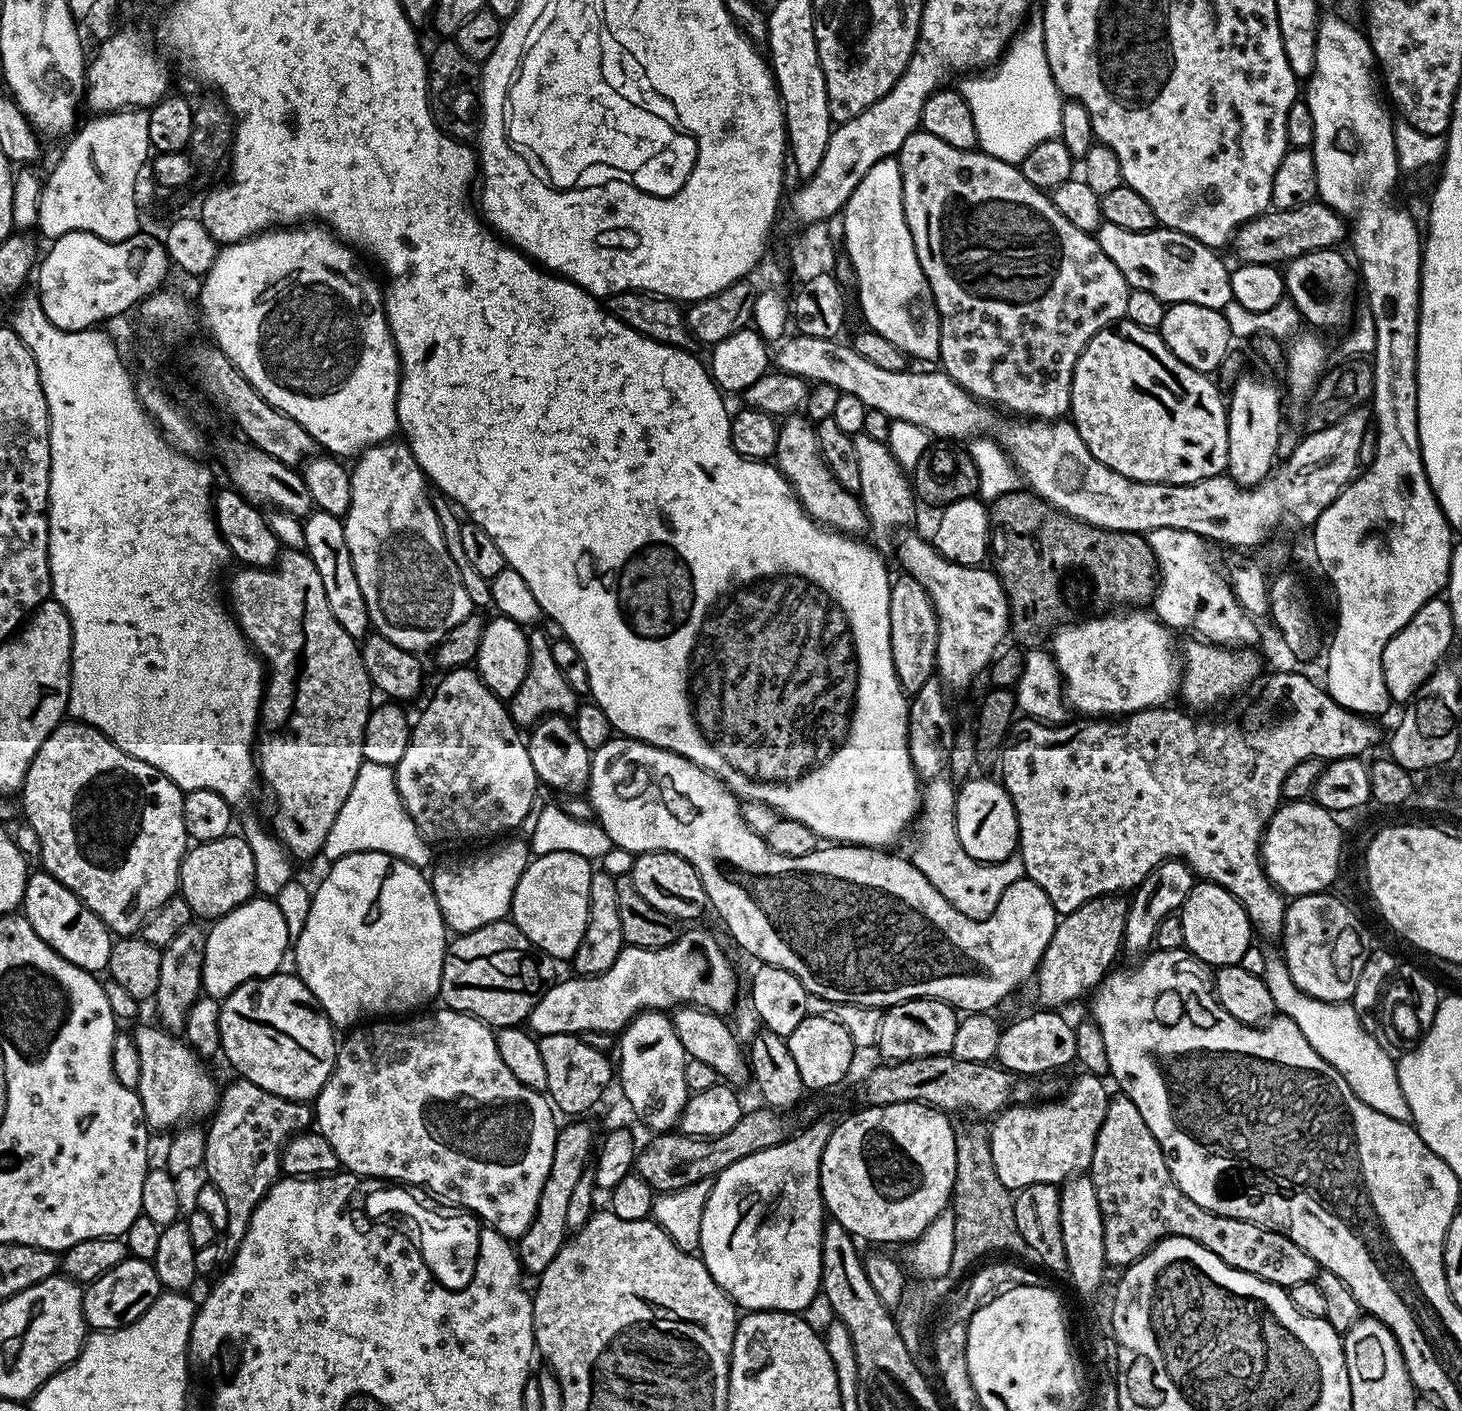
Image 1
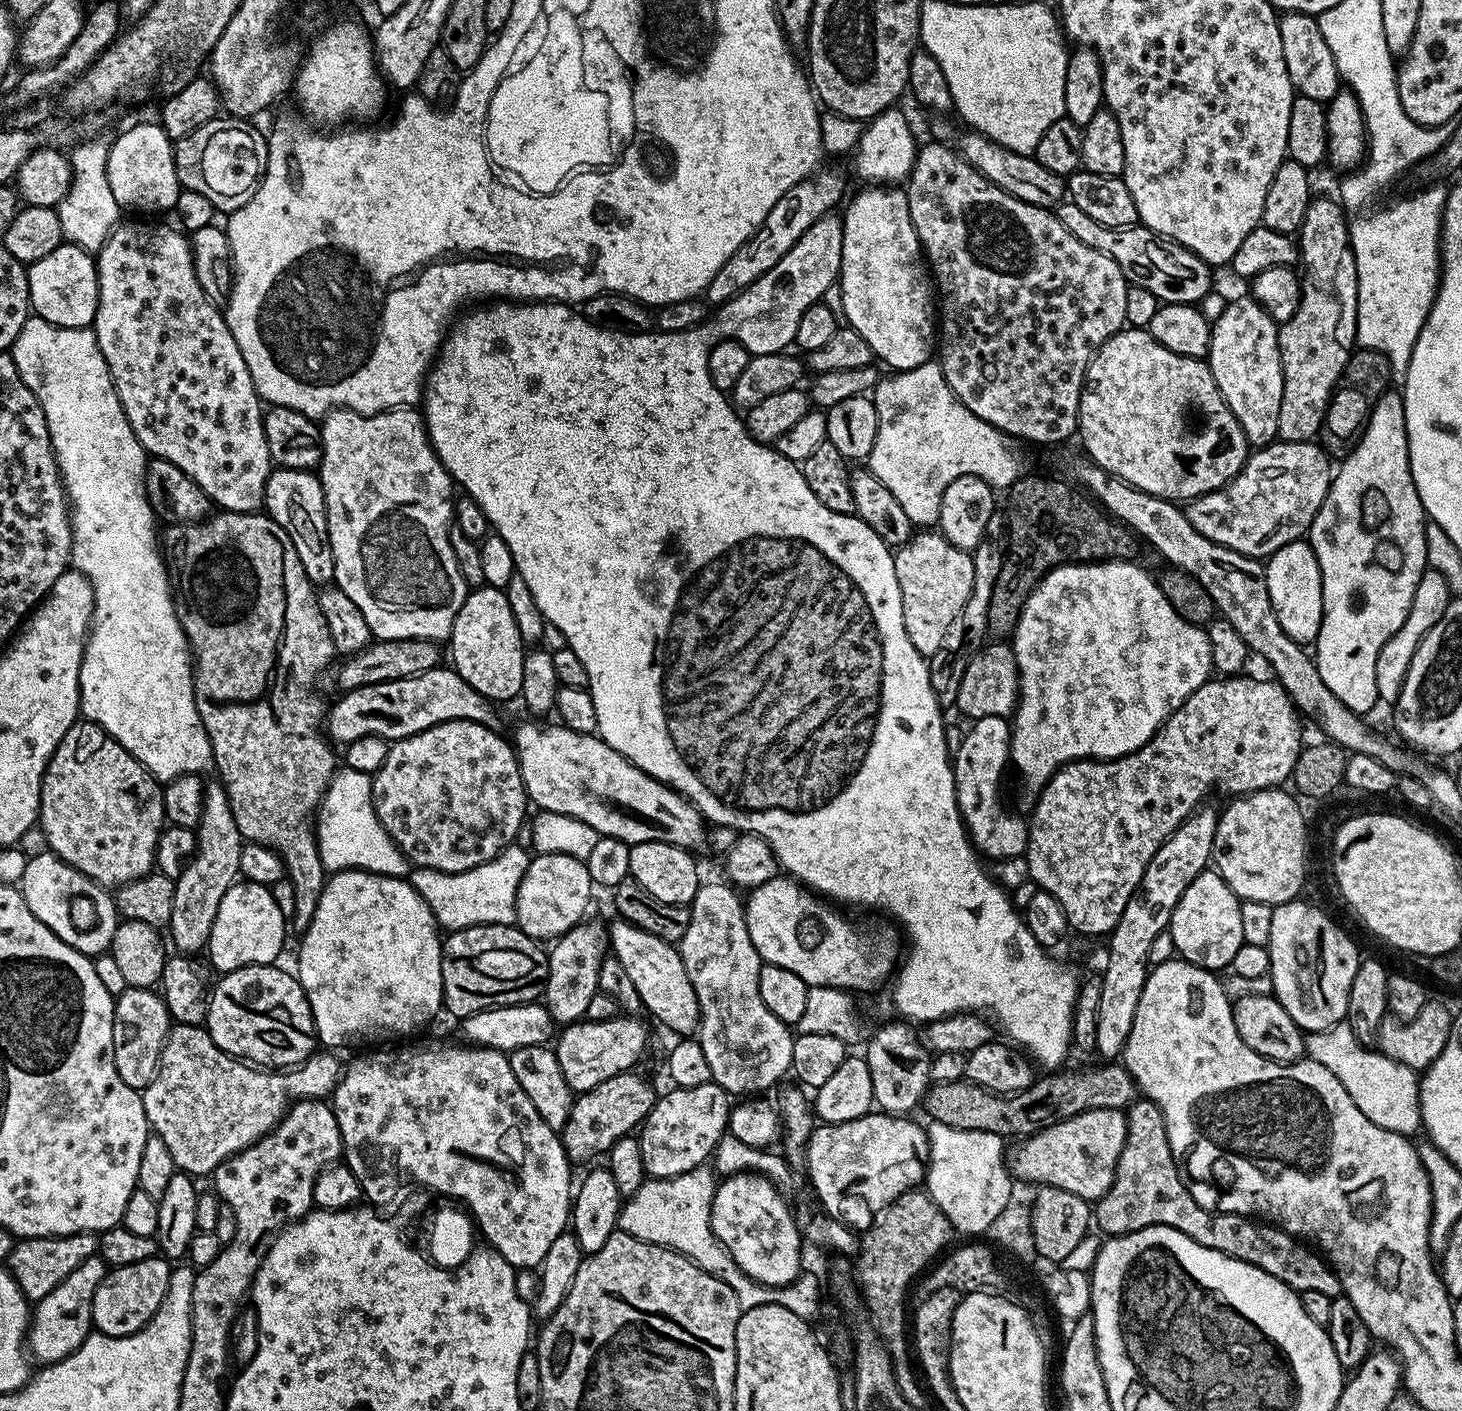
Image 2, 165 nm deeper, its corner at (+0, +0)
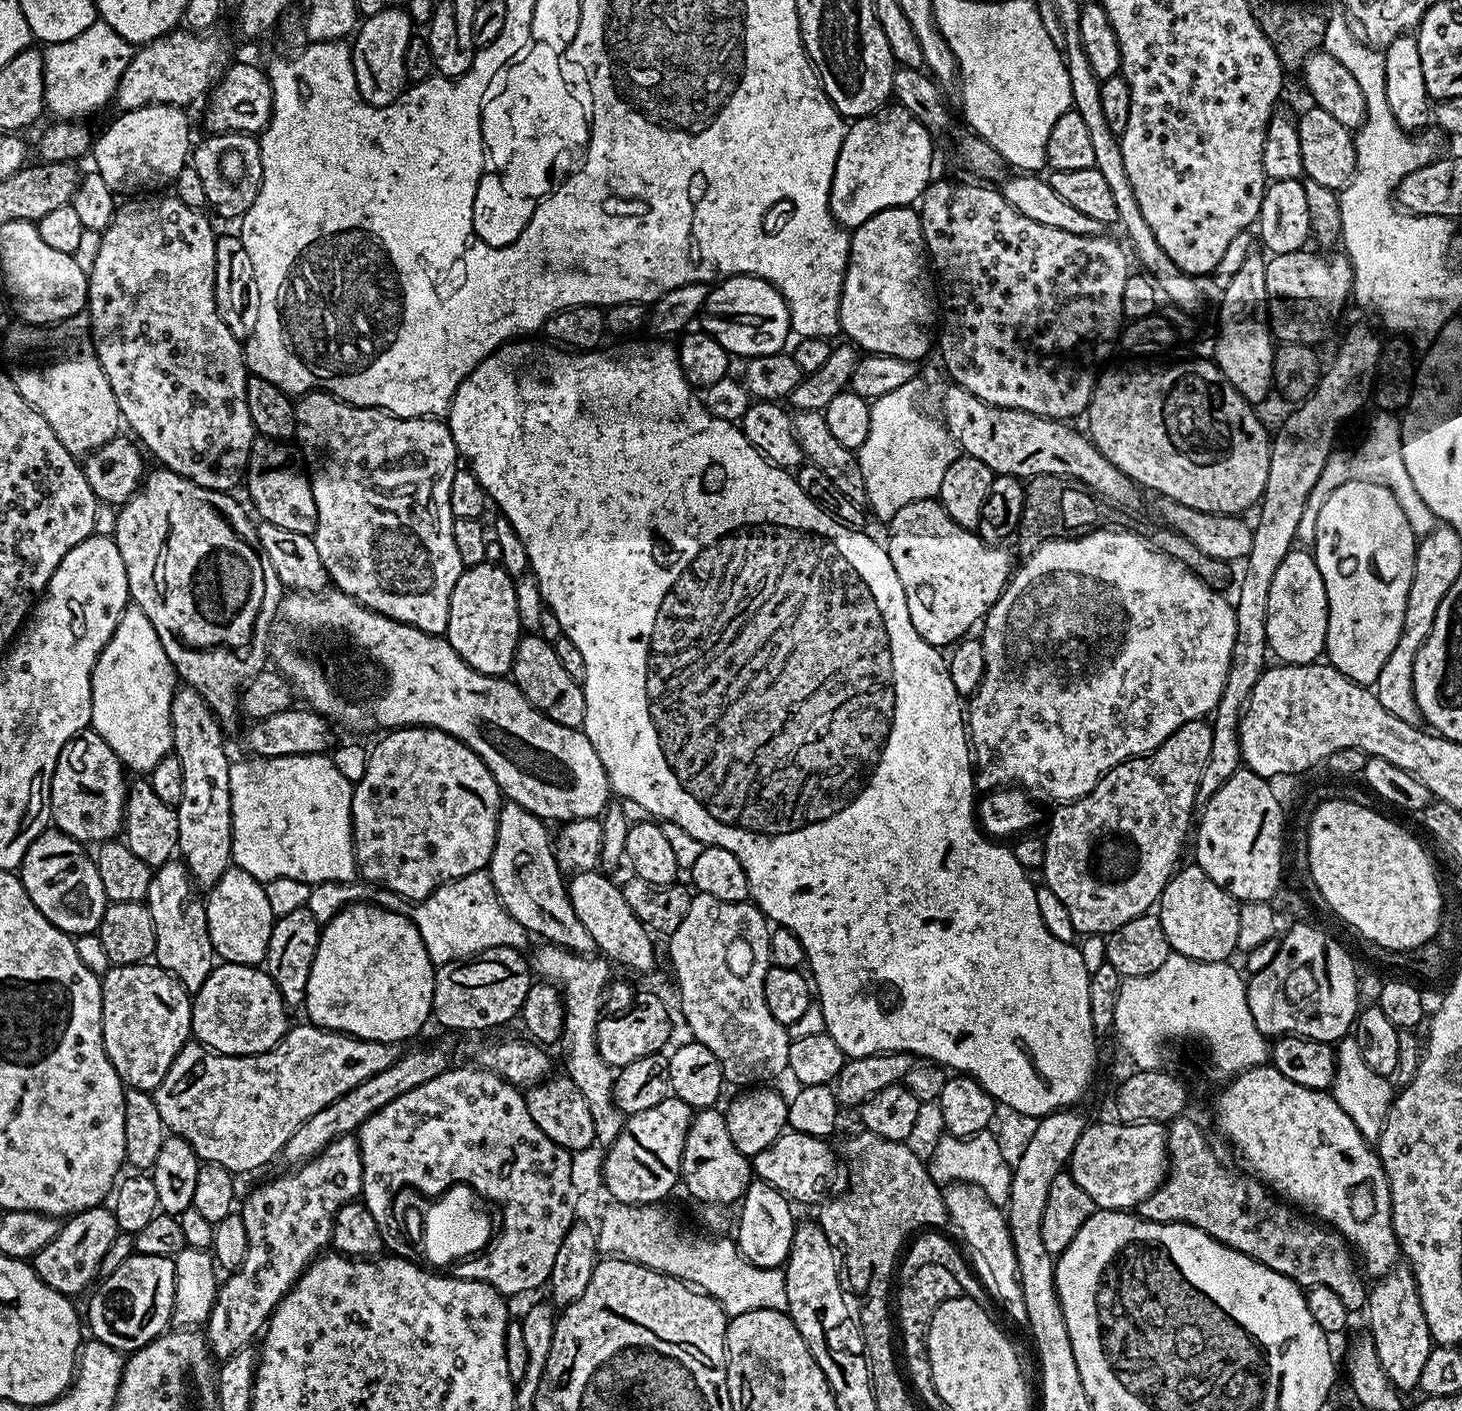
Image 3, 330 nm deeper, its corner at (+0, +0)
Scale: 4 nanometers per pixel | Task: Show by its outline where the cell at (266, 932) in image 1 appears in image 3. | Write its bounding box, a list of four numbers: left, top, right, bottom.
[202,866,274,964]

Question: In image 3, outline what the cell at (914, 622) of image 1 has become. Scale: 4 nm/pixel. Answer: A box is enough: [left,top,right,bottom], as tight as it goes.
[887,499,1014,645]

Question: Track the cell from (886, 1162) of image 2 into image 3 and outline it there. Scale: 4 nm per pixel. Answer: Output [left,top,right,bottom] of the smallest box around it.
[750,1130,836,1200]

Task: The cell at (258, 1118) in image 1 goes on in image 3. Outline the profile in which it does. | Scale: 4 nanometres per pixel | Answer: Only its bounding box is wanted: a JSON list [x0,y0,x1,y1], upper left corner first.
[206,1135,361,1361]

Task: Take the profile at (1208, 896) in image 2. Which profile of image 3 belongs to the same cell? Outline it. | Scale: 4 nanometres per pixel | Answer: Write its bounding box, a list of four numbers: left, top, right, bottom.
[1158,862,1240,962]

